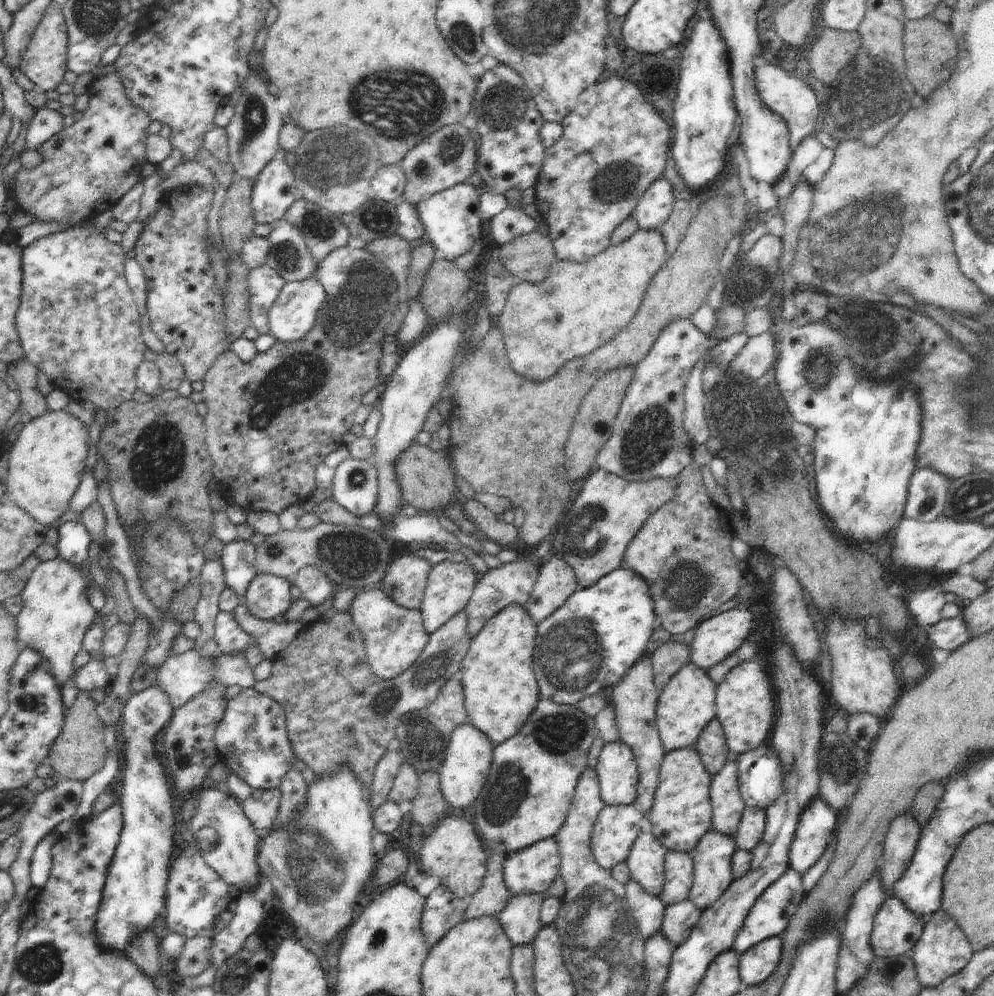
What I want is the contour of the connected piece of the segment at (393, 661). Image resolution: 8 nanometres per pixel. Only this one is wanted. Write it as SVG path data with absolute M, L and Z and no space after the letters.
M381 588L370 592L362 590L358 593L349 613L365 640L368 664L373 673L381 679L394 680L406 672L430 640L423 625L420 609L398 606L398 603L390 600Z

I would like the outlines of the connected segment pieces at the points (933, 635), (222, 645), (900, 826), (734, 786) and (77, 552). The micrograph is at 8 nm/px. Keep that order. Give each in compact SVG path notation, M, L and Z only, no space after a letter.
M962 615L938 620L936 624L927 628L926 636L934 646L944 650L956 650L958 646L970 640L970 632L966 622L962 620Z
M220 611L216 617L215 640L219 652L245 652L254 644L251 636L238 624L233 611Z
M902 814L890 824L890 832L886 835L880 870L882 872L882 886L888 896L892 896L894 884L902 878L902 874L915 853L921 835L918 822L914 816Z
M726 762L726 766L711 777L709 797L712 807L711 828L734 838L741 814L745 808L739 790L738 764Z
M68 521L58 526L59 540L57 548L59 556L82 568L89 558L92 538L81 521Z

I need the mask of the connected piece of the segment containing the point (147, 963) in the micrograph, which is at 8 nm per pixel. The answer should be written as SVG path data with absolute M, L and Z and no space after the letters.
M146 928L138 938L128 942L125 954L136 963L136 966L154 980L160 970L160 951L159 943L161 939L156 937L151 928Z

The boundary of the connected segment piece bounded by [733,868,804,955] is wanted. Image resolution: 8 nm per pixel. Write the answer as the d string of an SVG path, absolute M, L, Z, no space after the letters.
M789 868L772 886L768 886L768 890L758 898L754 908L750 910L742 930L738 932L738 938L736 938L733 946L734 951L743 955L749 948L756 946L759 942L767 938L774 938L786 930L786 927L790 924L790 919L796 914L799 904L804 898L802 877L802 874L798 874L794 869Z

